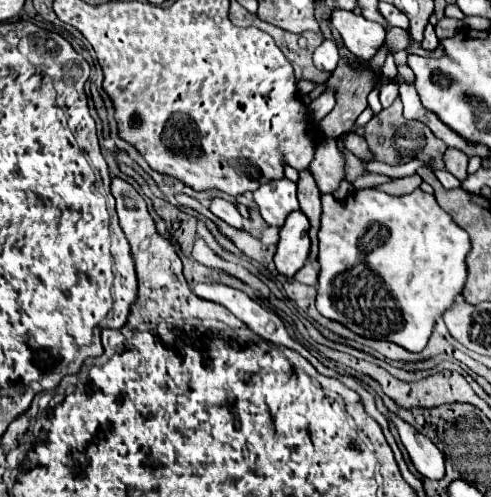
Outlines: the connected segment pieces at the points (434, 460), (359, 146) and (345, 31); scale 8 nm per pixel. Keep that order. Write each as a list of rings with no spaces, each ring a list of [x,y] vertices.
[[[388,411],[388,419],[396,425],[402,445],[406,447],[414,467],[430,479],[442,479],[444,477],[444,455],[440,453],[440,449],[434,445],[434,441],[430,441],[428,437],[420,435],[410,423],[406,423],[404,419],[400,419],[398,415]]]
[[[344,133],[342,137],[338,137],[342,143],[344,143],[344,147],[348,149],[348,151],[352,151],[358,159],[372,159],[370,157],[370,151],[368,151],[368,145],[366,145],[366,141],[358,135],[358,133]]]
[[[334,9],[332,25],[342,35],[346,49],[360,59],[374,57],[386,37],[386,29],[382,25],[344,9]]]

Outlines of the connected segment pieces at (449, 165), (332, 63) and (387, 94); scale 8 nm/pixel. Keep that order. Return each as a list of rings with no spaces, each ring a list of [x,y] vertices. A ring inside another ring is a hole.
[[[446,149],[444,163],[446,163],[446,171],[450,171],[460,181],[464,181],[468,177],[468,171],[466,171],[468,169],[468,155],[462,153],[460,149]]]
[[[326,39],[316,51],[314,51],[314,65],[318,69],[324,69],[324,71],[334,71],[336,65],[338,65],[338,59],[340,59],[340,53],[338,53],[338,47],[332,39]]]
[[[394,77],[394,79],[386,79],[380,87],[380,103],[382,107],[390,107],[392,101],[398,97],[398,85],[400,85],[400,77]]]

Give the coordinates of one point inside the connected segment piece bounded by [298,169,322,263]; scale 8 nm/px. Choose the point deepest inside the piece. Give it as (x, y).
(308, 195)

